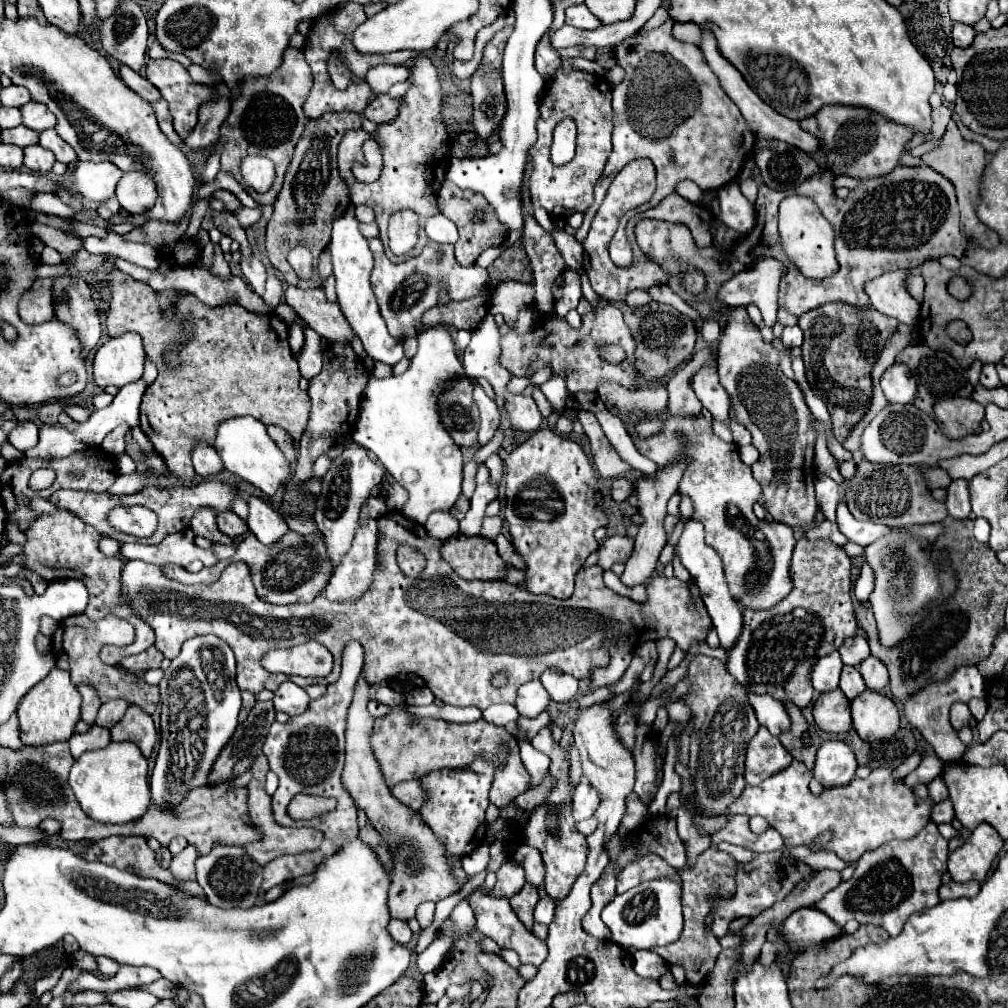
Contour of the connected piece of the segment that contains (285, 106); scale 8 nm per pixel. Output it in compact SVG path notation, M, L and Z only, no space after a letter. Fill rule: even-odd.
M288 47L284 53L284 63L276 69L276 73L268 77L252 77L252 79L248 77L246 81L242 81L240 97L234 99L232 111L226 123L222 125L220 135L226 137L226 147L220 155L222 171L234 175L236 181L254 197L258 205L272 205L278 197L278 189L282 187L284 173L294 153L294 145L300 139L306 125L306 115L302 113L302 105L310 89L312 89L312 71L304 59L304 51L296 47ZM246 155L264 155L274 161L276 177L272 187L266 193L258 193L244 183L240 173L240 163Z

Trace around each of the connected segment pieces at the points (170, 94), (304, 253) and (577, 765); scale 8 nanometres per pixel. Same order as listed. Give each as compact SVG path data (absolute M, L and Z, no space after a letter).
M150 59L148 65L146 65L146 79L154 87L158 87L162 97L170 103L170 111L172 111L172 117L174 117L174 129L182 139L186 139L190 135L190 131L194 129L196 121L198 121L200 105L214 97L214 89L208 87L208 85L200 85L200 83L190 81L188 71L178 61L172 61L172 59L156 59L156 61Z
M297 246L291 249L286 259L292 265L292 269L298 273L300 279L310 279L312 271L314 271L314 261L312 261L312 253L303 246Z
M576 746L570 748L570 785L576 787L582 777L581 760Z

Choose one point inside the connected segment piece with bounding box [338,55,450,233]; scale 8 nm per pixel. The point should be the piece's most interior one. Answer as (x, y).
(416, 155)

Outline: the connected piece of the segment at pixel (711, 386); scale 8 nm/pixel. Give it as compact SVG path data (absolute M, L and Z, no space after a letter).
M704 365L692 379L692 389L714 419L730 421L730 397L718 381L718 369Z

